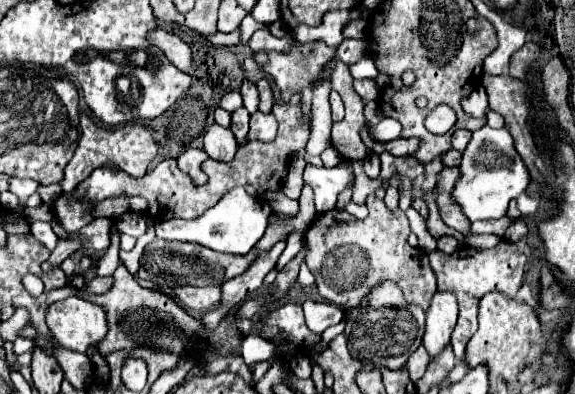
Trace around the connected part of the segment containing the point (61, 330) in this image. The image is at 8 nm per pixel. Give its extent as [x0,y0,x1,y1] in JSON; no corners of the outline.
[47,296,109,352]

